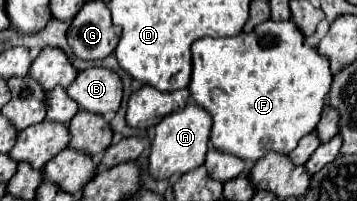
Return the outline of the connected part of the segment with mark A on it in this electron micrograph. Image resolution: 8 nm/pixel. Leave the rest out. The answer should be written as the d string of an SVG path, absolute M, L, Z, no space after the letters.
M191 101L185 105L183 111L167 115L155 127L155 139L151 143L151 153L149 153L149 175L153 179L169 179L175 173L183 175L191 169L201 167L205 161L205 153L209 149L209 131L211 131L209 113L205 113Z

